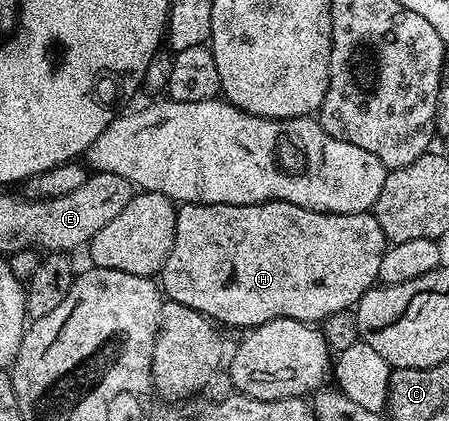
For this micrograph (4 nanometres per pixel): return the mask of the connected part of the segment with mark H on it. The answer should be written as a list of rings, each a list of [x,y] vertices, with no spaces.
[[[270,199],[264,203],[253,205],[221,205],[220,203],[184,203],[175,212],[175,236],[173,249],[169,249],[169,257],[165,257],[161,272],[161,290],[172,303],[180,303],[199,311],[208,319],[218,324],[225,323],[233,327],[250,329],[268,323],[271,319],[296,319],[302,323],[318,324],[333,313],[354,308],[359,298],[370,287],[376,286],[378,270],[383,255],[388,249],[388,241],[381,225],[377,225],[374,214],[361,213],[325,213],[313,209],[301,209],[301,205],[293,205],[289,201]]]

